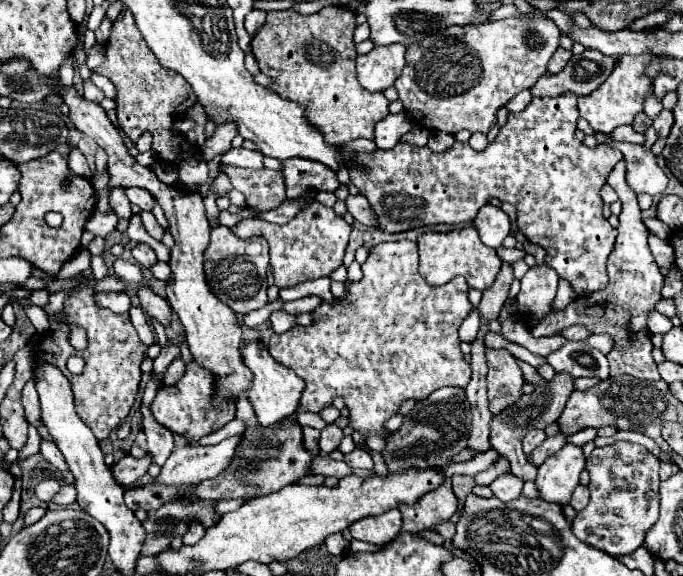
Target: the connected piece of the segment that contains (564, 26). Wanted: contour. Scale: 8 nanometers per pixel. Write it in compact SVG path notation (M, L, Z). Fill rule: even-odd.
M553 9L553 11L549 11L547 13L547 17L551 17L555 23L557 23L557 27L561 29L561 33L571 33L571 29L575 27L575 23L573 23L573 19L569 17L569 15L565 15L563 11L559 11L559 9Z

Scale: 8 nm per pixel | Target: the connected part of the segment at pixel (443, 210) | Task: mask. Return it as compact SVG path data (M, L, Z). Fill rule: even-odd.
M563 93L559 97L533 97L533 101L525 107L525 111L521 111L521 113L509 113L507 125L501 127L497 139L491 145L487 145L487 149L481 151L481 153L475 151L475 149L471 149L469 143L459 143L459 141L451 149L447 149L443 153L435 153L429 147L413 147L413 145L399 143L399 145L395 145L395 149L377 149L375 153L359 153L359 157L357 157L359 161L357 163L361 163L361 167L365 167L367 171L361 171L361 169L355 169L353 167L349 171L351 173L351 183L369 199L369 203L371 203L377 219L379 219L379 229L385 231L385 233L399 233L399 231L409 231L409 229L415 229L415 227L421 227L421 225L437 225L437 223L467 223L467 221L473 221L475 219L477 211L485 203L489 203L491 197L497 197L501 201L509 201L517 209L517 225L523 231L523 235L531 243L535 243L535 245L539 245L539 247L545 249L545 263L551 269L555 269L561 279L565 279L565 281L571 283L571 287L575 291L575 297L585 297L587 293L595 293L599 289L605 289L607 287L607 281L609 281L609 277L607 277L607 257L609 257L609 253L611 253L611 249L615 245L617 229L613 229L609 225L609 221L601 213L603 199L601 199L599 191L607 183L607 177L609 177L611 169L623 159L623 155L621 155L621 151L617 151L617 149L613 149L609 145L599 145L599 147L593 147L593 149L585 147L575 137L577 119L579 119L579 111L577 111L577 95L575 93Z

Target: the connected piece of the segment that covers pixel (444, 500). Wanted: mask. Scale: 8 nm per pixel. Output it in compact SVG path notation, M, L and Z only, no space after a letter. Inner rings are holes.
M445 479L439 489L425 493L415 505L399 505L399 511L403 515L403 533L419 533L431 525L437 525L439 521L451 519L451 515L457 511L457 499L453 495L451 481Z

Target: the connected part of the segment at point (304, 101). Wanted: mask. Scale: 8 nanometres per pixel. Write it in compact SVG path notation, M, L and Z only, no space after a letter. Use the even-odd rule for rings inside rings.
M337 5L325 7L313 15L301 15L297 11L271 11L267 13L267 21L251 41L251 51L259 63L261 73L273 79L271 89L279 93L283 99L291 99L303 105L307 109L307 119L323 131L325 141L329 145L347 143L359 137L373 139L375 123L389 115L389 101L385 99L385 95L371 93L363 89L357 81L357 73L355 73L357 49L353 41L355 27L357 27L355 13L347 7L337 7Z

